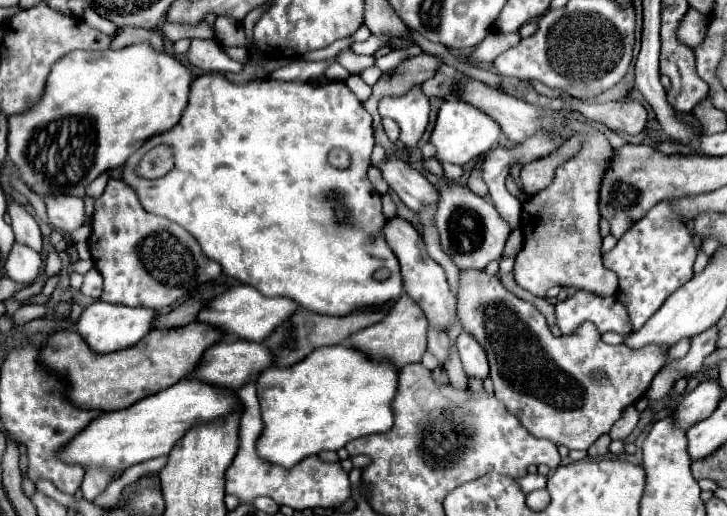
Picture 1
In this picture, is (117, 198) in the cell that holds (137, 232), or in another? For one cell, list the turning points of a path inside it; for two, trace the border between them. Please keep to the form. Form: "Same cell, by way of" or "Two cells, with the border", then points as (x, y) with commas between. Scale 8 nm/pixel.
Same cell, by way of (125, 214)

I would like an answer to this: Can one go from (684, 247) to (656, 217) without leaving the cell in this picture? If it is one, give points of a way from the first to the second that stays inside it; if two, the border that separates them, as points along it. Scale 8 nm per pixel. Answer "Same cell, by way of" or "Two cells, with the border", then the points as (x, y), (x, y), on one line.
Same cell, by way of (682, 241)

